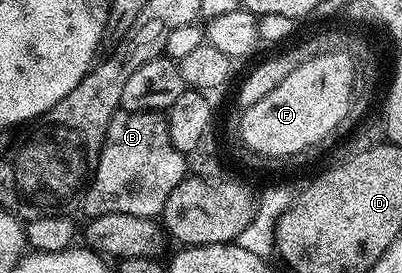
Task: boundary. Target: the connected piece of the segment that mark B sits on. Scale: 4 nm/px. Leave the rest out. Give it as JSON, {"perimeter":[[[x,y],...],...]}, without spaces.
{"perimeter":[[[116,112],[110,119],[92,179],[82,194],[85,218],[115,213],[159,218],[166,199],[170,199],[170,191],[174,191],[189,172],[184,161],[187,161],[185,154],[170,143],[168,122],[160,113]]]}

